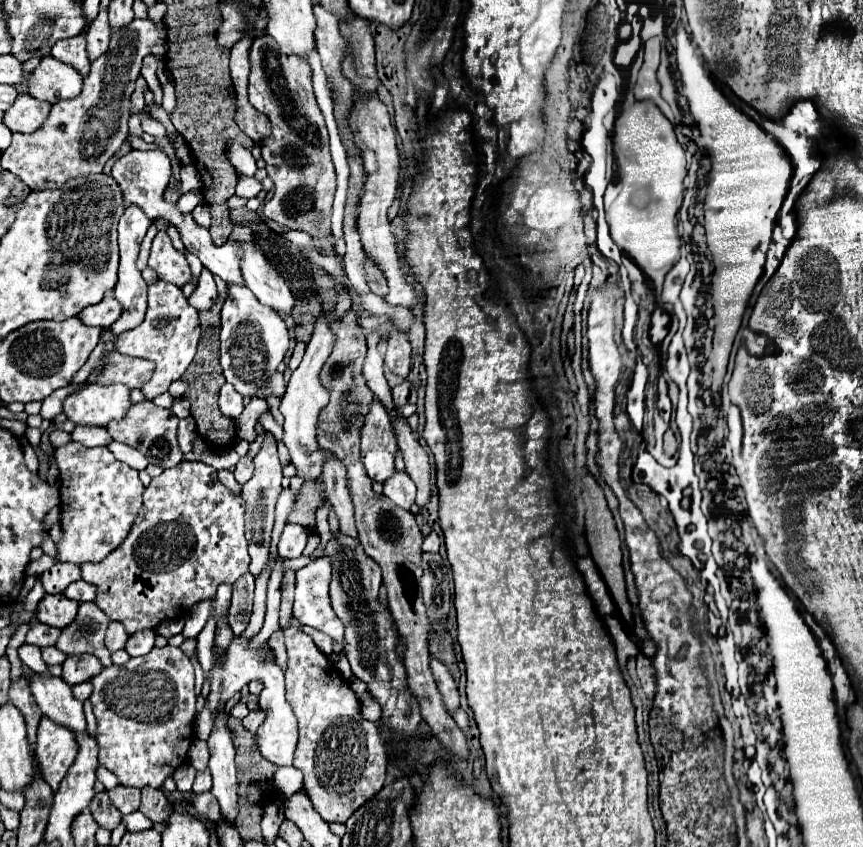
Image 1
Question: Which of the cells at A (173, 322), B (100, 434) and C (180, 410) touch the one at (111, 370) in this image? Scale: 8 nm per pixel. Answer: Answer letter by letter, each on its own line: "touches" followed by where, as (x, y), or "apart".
A: touches (141, 358)
B: apart
C: apart

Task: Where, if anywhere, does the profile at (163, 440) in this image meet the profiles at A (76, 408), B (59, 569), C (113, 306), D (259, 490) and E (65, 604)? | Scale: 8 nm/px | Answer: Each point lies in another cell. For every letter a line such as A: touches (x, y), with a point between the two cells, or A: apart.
A: touches (120, 419)
B: apart
C: apart
D: apart
E: apart

